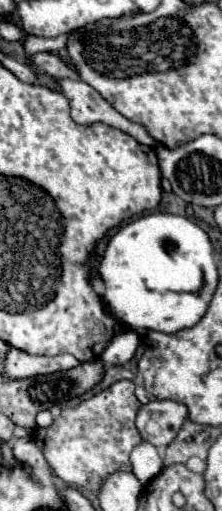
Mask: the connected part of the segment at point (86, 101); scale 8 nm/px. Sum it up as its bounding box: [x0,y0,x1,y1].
[60,80,156,146]

